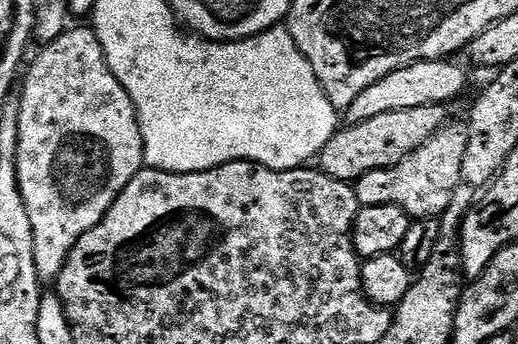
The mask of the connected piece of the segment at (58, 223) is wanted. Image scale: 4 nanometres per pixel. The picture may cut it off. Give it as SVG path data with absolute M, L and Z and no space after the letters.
M72 26L61 37L57 37L57 41L46 44L42 48L43 51L35 60L30 60L31 69L26 70L25 78L22 80L23 92L17 95L19 105L19 149L17 151L17 175L19 177L19 191L22 193L25 201L25 209L29 213L29 221L33 225L33 245L35 246L35 264L37 265L37 273L40 280L51 281L58 280L65 261L69 257L69 253L77 245L77 241L85 233L89 233L89 229L93 229L101 222L109 209L113 205L113 201L117 201L117 197L125 189L125 185L129 185L129 181L133 181L133 177L137 177L137 173L144 170L143 161L143 138L141 137L141 129L139 128L139 118L135 112L133 101L129 97L129 93L125 93L125 89L121 85L121 81L117 81L117 77L113 77L113 73L107 64L105 53L101 49L101 41L96 37L94 30L90 26L75 27Z

